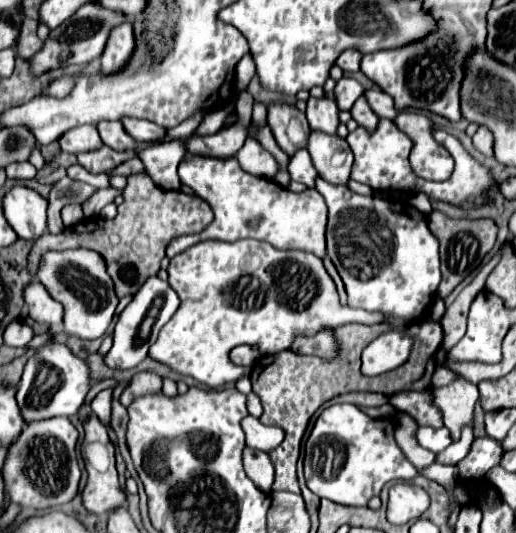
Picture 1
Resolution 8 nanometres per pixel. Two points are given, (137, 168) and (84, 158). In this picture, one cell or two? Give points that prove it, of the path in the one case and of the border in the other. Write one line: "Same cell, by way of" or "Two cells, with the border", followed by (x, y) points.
Two cells, with the border (110, 175), (117, 166), (130, 160), (137, 154)

